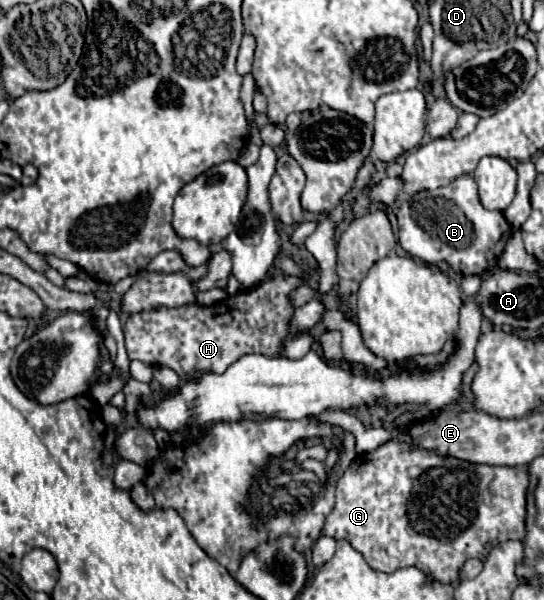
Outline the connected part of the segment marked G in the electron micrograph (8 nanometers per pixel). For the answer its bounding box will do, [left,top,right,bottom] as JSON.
[324,440,526,584]

